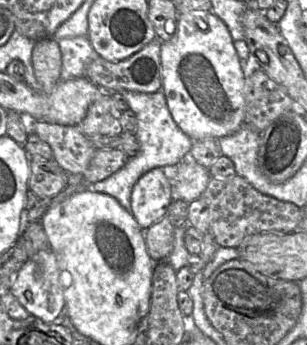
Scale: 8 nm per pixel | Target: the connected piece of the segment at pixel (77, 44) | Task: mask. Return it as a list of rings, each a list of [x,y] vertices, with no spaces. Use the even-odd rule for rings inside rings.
[[[88,36],[62,38],[57,42],[62,56],[60,81],[86,77],[88,64],[101,57],[93,49]]]

